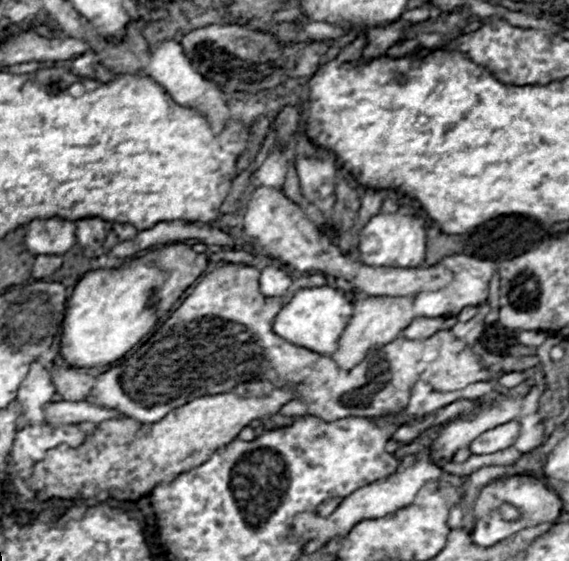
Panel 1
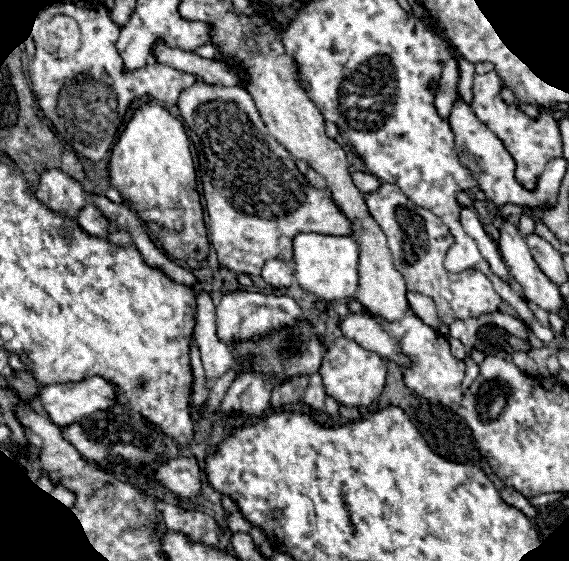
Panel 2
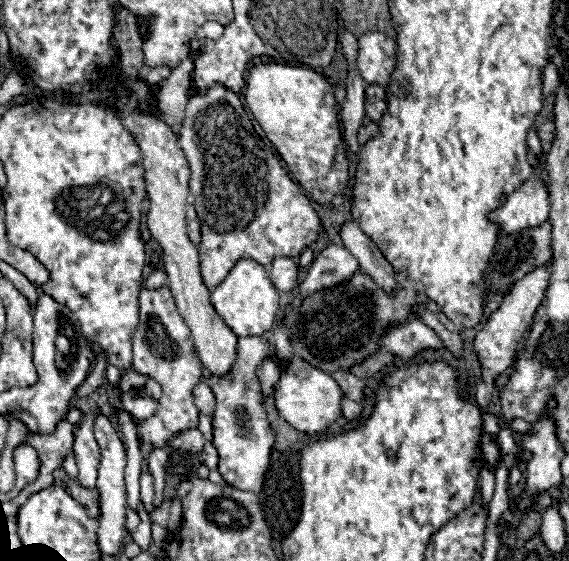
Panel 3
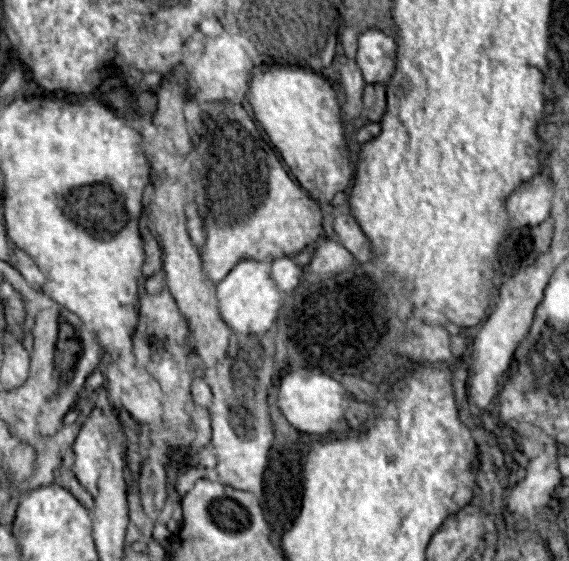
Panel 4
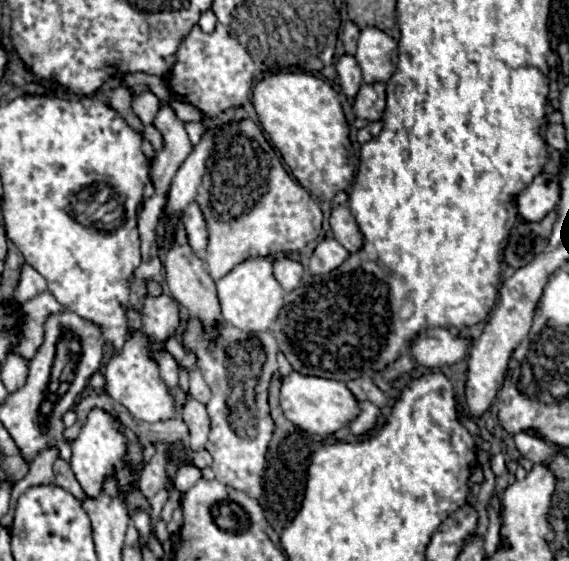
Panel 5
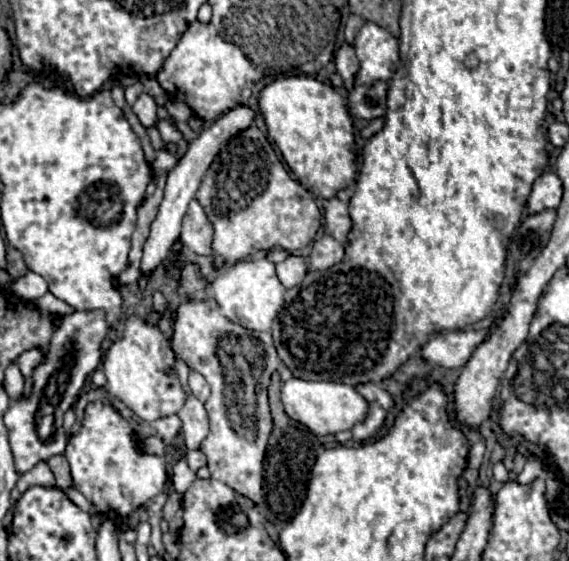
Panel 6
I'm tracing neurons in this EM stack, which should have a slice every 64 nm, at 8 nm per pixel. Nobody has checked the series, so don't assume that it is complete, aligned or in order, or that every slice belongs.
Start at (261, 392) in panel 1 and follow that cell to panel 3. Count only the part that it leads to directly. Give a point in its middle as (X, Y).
(193, 224)

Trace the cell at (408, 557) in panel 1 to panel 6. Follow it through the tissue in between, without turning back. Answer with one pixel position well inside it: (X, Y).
(15, 383)

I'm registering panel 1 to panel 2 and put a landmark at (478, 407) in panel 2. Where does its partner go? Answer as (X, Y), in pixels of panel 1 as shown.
(516, 276)

